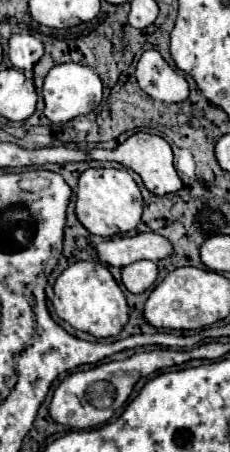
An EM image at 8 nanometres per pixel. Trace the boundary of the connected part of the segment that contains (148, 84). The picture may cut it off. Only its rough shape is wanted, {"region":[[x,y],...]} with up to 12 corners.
{"region":[[157,50],[139,58],[137,82],[167,104],[189,96],[187,80]]}

